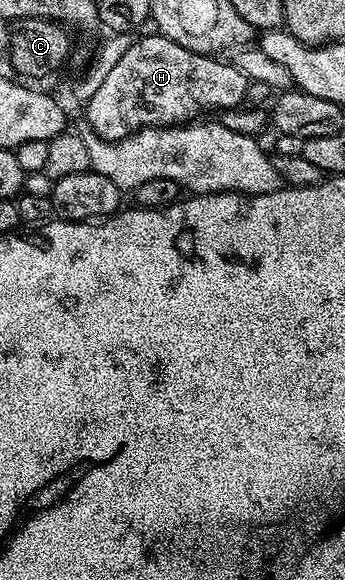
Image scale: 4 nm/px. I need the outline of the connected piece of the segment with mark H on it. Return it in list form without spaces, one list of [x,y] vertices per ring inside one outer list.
[[[165,35],[143,36],[127,49],[127,53],[116,62],[115,67],[104,78],[95,95],[84,104],[85,115],[89,118],[88,130],[94,131],[98,137],[113,143],[117,139],[125,139],[134,135],[144,127],[171,127],[184,125],[196,120],[204,111],[220,113],[229,108],[240,108],[245,103],[245,74],[234,67],[232,62],[220,63],[220,58],[213,55],[200,55],[176,44]]]

